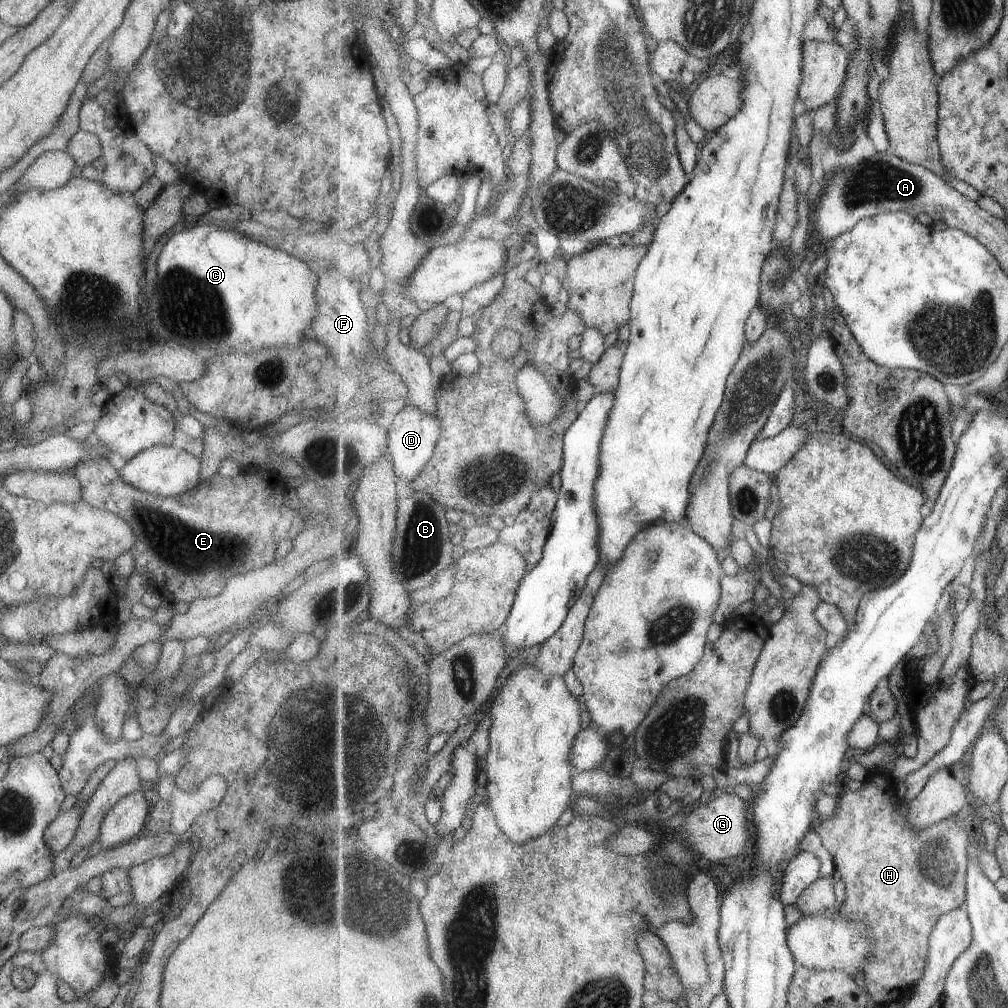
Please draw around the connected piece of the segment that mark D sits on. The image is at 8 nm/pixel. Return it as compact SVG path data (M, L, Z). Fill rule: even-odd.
M406 404L396 414L389 429L389 452L393 456L392 461L396 468L397 476L399 480L410 484L411 481L422 475L424 468L430 462L439 441L442 439L442 418L438 414L422 411L415 405Z

